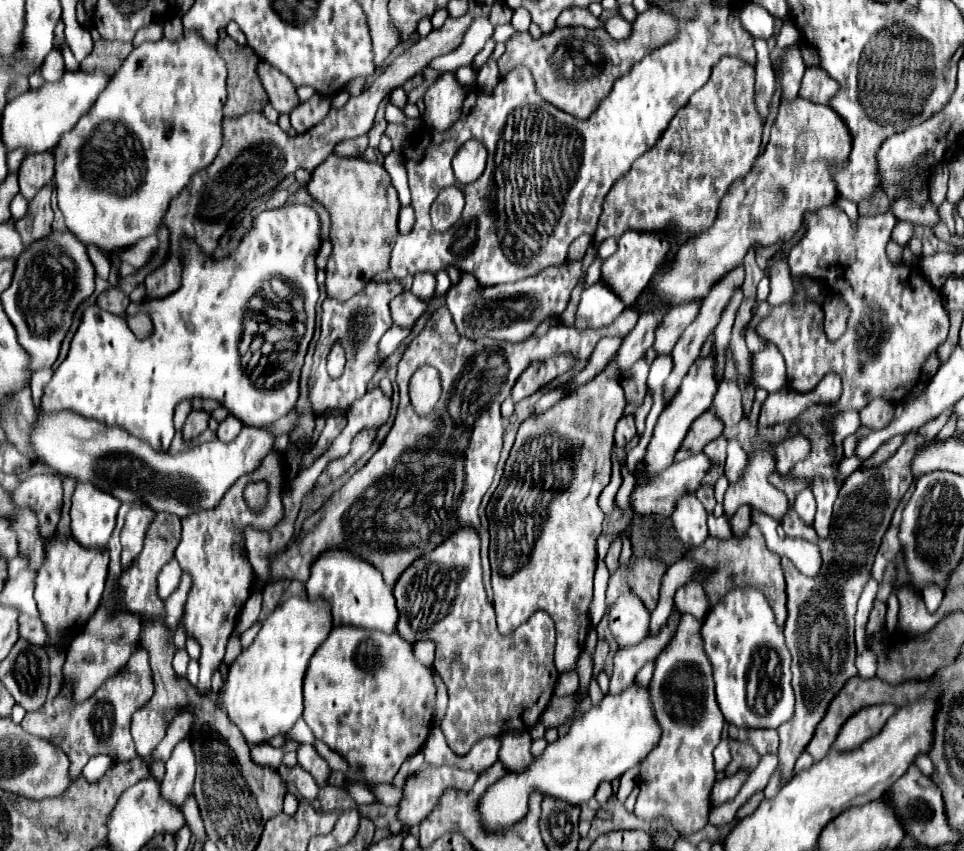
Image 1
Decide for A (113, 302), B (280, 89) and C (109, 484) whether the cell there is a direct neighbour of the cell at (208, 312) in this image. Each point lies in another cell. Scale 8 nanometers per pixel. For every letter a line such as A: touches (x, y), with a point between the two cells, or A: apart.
A: touches (111, 312)
B: apart
C: touches (95, 419)

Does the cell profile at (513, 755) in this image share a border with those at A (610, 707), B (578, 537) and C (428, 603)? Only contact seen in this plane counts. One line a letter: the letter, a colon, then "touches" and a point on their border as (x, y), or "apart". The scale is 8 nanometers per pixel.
A: touches (519, 770)
B: apart
C: touches (513, 730)

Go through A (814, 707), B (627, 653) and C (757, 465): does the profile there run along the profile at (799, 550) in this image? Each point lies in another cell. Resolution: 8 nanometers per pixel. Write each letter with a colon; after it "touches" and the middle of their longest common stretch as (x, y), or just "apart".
A: touches (796, 564)
B: apart
C: touches (764, 513)

